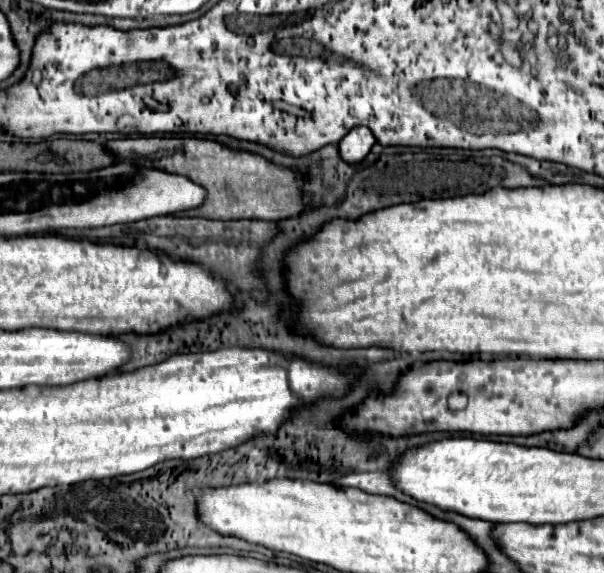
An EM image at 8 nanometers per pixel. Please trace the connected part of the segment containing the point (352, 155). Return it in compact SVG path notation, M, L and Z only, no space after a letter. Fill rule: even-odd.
M356 127L338 143L340 157L346 163L360 163L370 153L374 143L376 139L368 127Z

